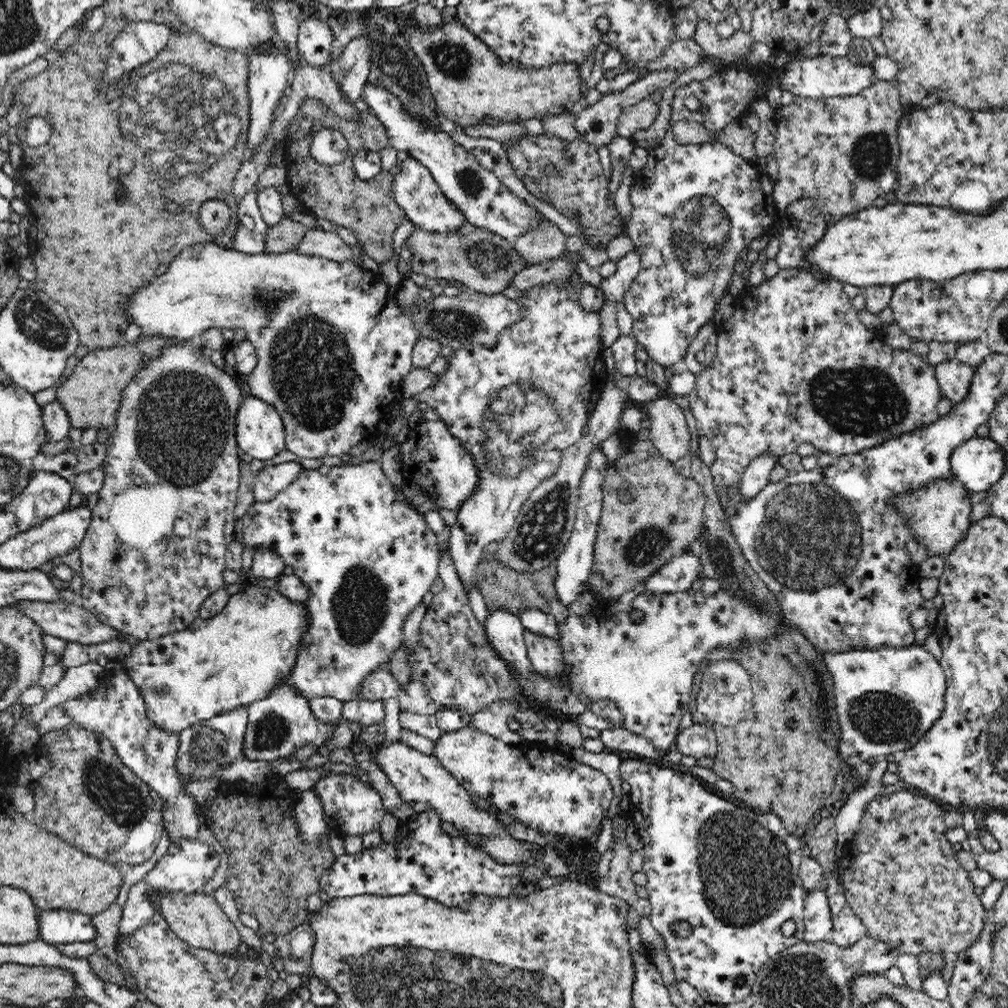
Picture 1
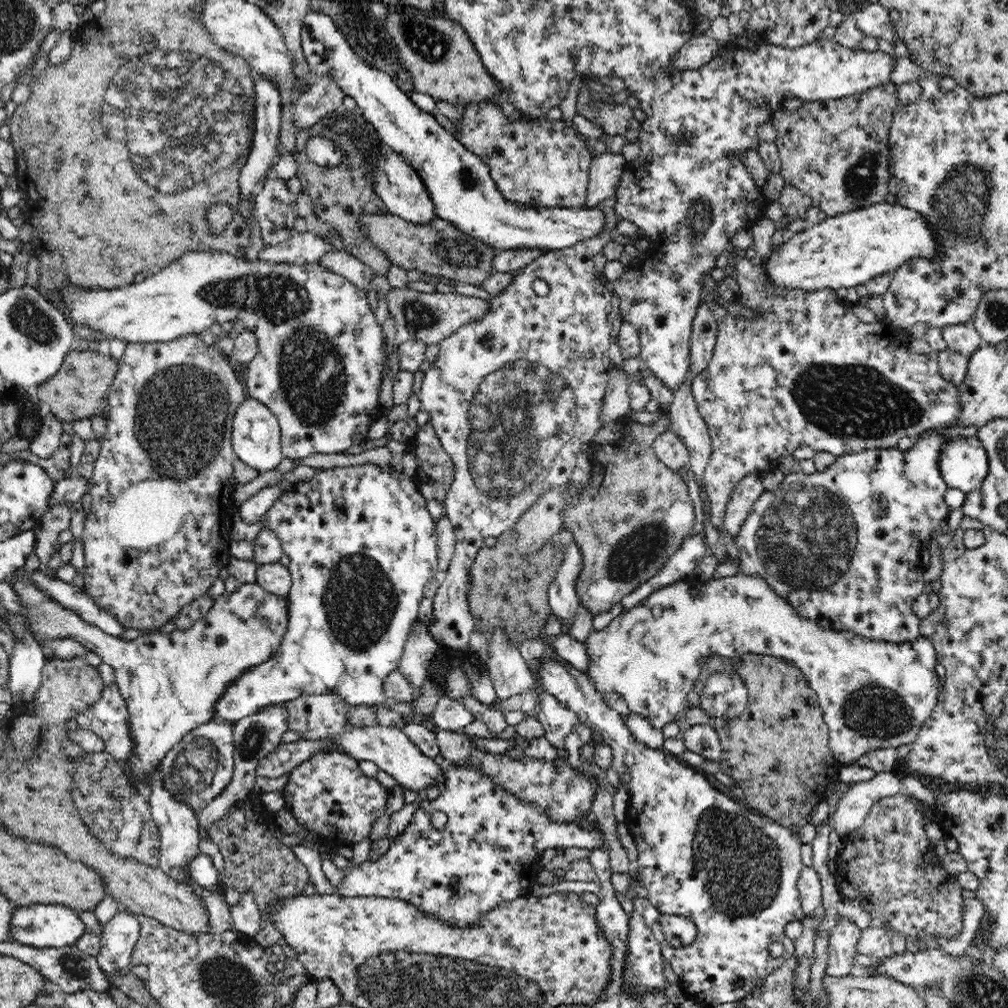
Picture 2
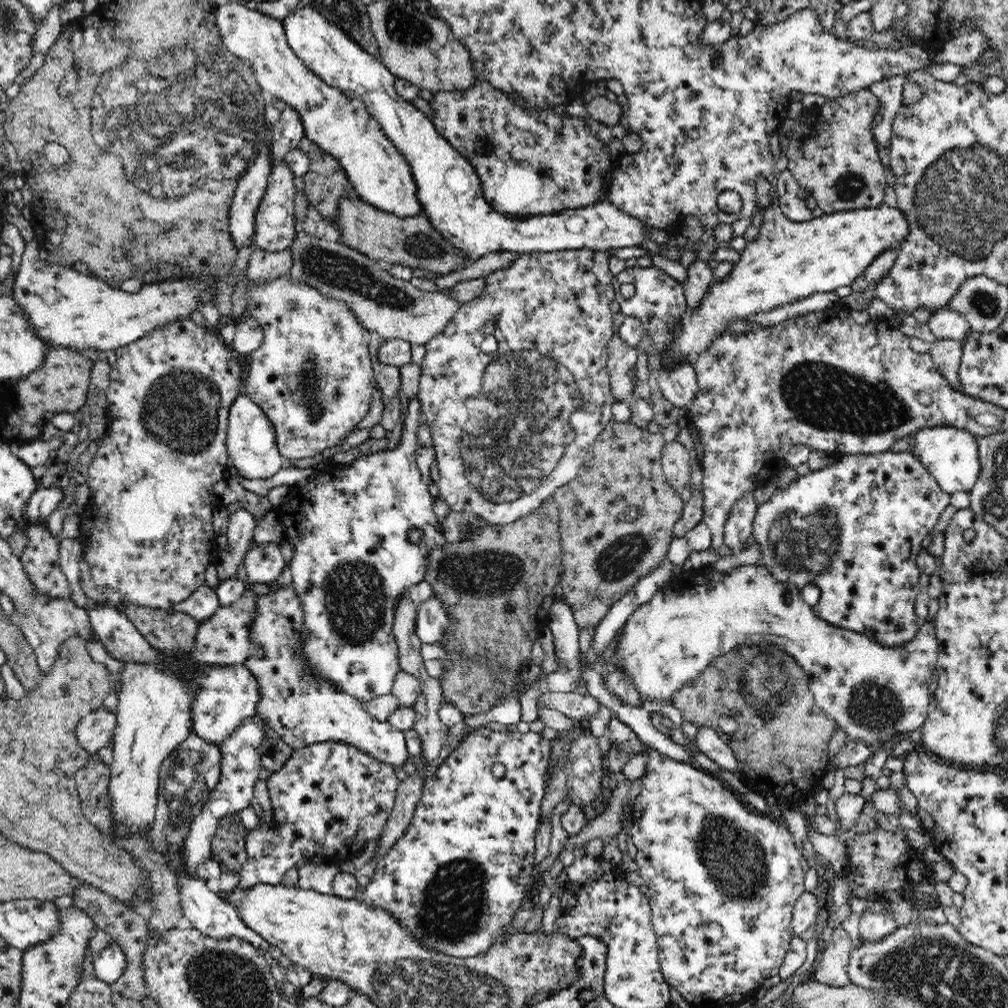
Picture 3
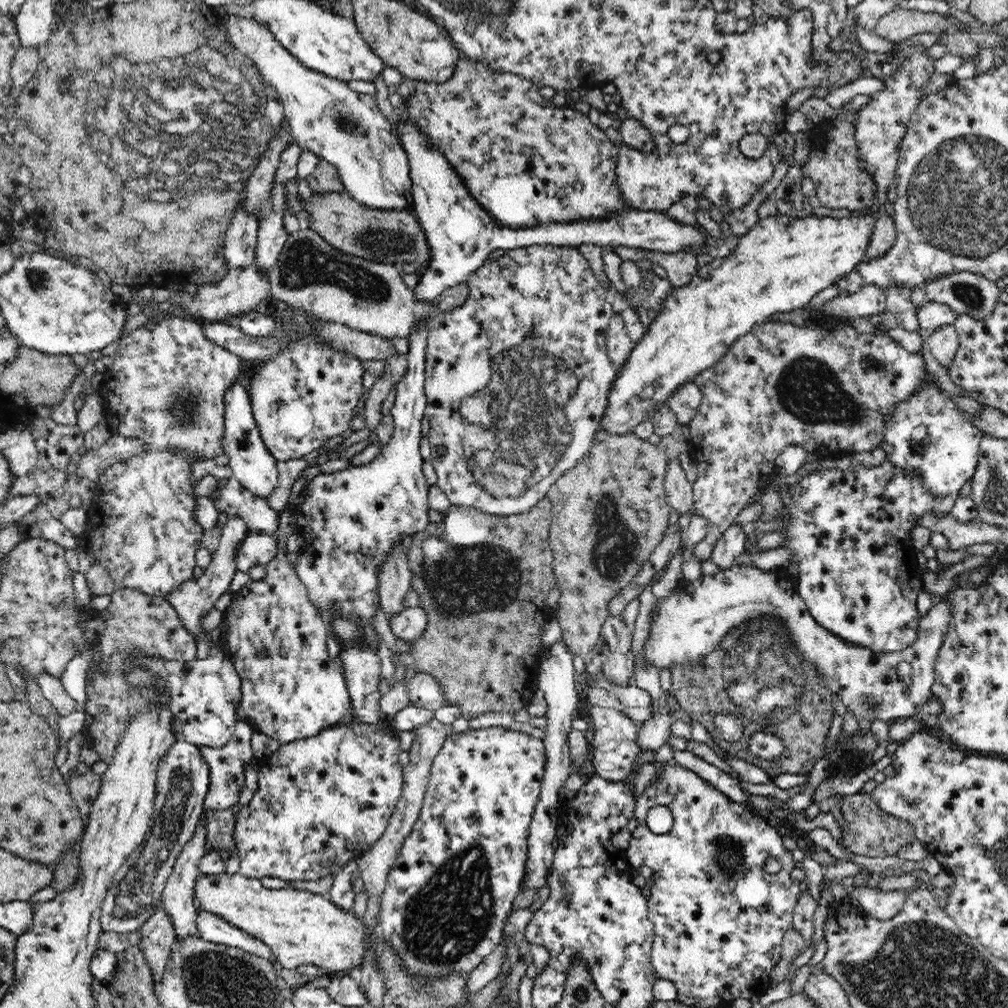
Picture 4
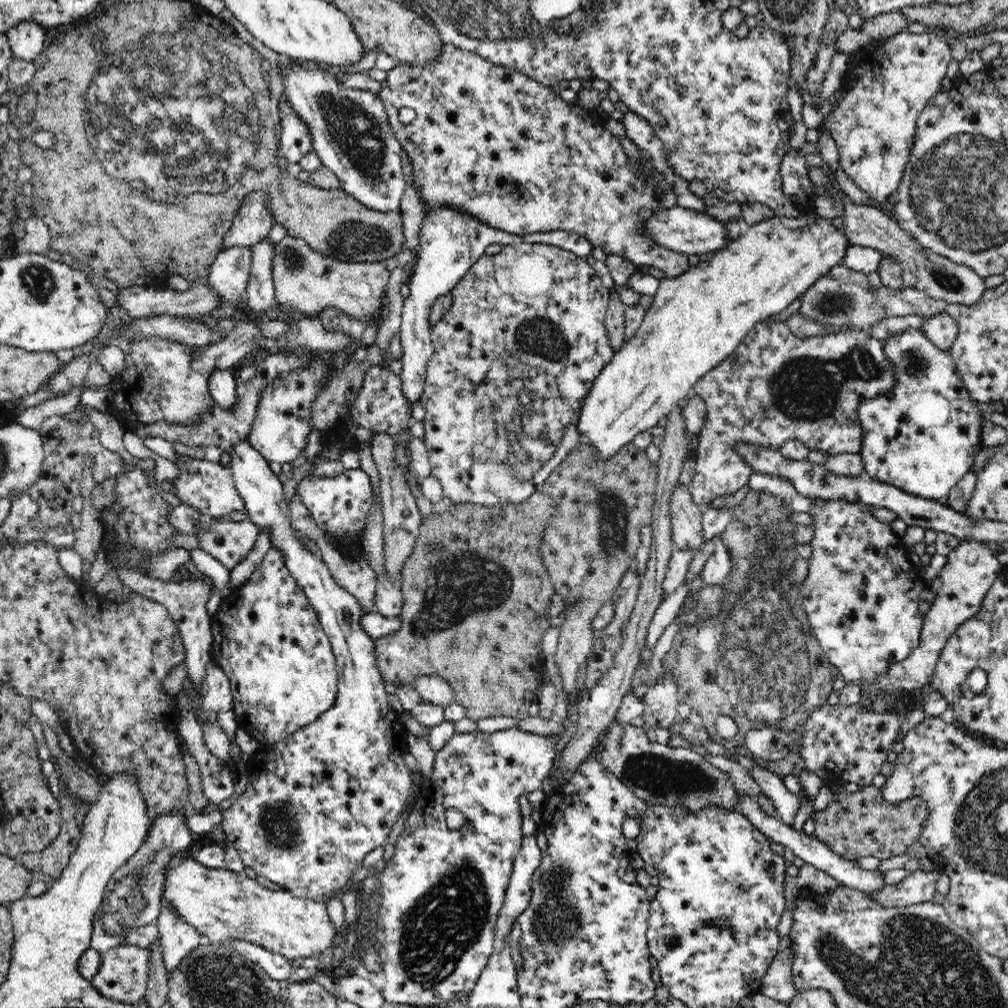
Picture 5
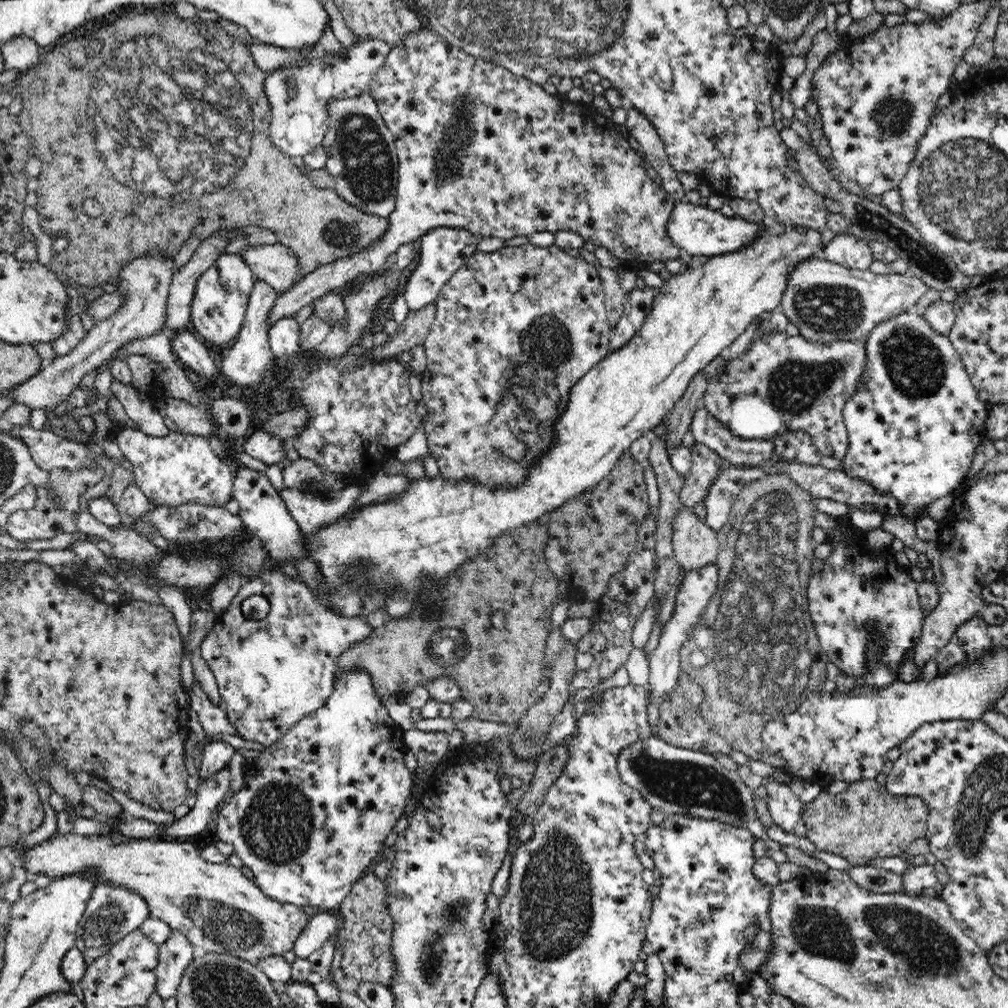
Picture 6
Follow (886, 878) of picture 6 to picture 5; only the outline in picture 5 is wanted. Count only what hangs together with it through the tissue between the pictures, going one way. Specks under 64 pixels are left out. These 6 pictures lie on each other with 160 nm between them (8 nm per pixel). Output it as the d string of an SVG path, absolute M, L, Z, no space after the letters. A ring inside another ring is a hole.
M738 793L738 811L746 815L751 822L754 823L760 831L762 831L768 838L771 838L778 844L783 844L789 847L796 857L804 860L804 862L823 870L828 876L839 880L841 884L848 888L855 888L856 890L870 893L878 892L880 888L884 888L884 879L882 879L883 872L875 870L864 870L858 866L855 861L846 859L836 854L830 846L818 840L813 835L806 835L803 831L796 830L792 826L784 824L784 821L777 815L768 815L760 809L760 806L751 797L745 794Z

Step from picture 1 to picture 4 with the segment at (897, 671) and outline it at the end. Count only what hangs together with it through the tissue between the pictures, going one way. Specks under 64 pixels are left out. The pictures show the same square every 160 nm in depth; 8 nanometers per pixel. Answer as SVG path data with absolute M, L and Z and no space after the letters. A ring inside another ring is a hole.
M736 564L729 567L729 570L722 570L714 575L702 575L695 582L684 582L676 592L673 592L669 598L664 598L660 602L660 610L658 616L650 628L650 636L644 648L644 656L646 660L646 668L654 668L655 672L660 668L670 668L675 664L690 664L690 662L698 662L708 654L712 653L716 646L720 646L725 636L740 624L746 624L758 616L770 616L774 614L776 618L780 618L778 622L784 624L784 628L789 630L790 638L797 647L801 656L812 665L817 672L817 678L822 680L824 688L830 688L830 692L838 694L840 700L850 706L850 710L866 720L874 720L874 718L882 718L882 720L892 720L892 718L908 718L908 716L916 716L924 708L926 701L932 696L931 688L935 680L935 664L939 655L941 644L944 643L945 634L948 630L948 622L950 619L950 607L945 594L942 596L941 602L934 604L932 609L921 618L919 622L919 632L917 640L902 651L890 652L874 652L871 648L860 647L857 644L848 643L847 640L840 639L840 636L832 634L824 626L820 626L816 619L812 618L812 614L808 611L808 606L804 603L804 598L800 592L796 592L796 582L792 582L790 576L776 576L777 570L761 570L758 567ZM900 662L908 662L912 666L912 680L906 688L900 686L900 692L892 690L892 670L894 670L894 680L900 680L898 672L896 672L896 664Z

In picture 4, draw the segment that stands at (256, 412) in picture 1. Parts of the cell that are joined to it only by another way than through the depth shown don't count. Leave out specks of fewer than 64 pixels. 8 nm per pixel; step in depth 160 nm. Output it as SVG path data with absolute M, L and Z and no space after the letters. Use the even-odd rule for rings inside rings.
M236 383L226 392L225 403L224 452L229 457L229 466L232 469L233 477L258 498L270 498L278 486L278 461L263 441L262 433L255 421L250 395L244 387Z

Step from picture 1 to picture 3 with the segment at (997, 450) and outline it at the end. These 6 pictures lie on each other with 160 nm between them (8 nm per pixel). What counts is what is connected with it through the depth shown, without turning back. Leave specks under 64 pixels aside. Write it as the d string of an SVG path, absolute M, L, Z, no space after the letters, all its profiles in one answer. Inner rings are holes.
M942 425L917 430L907 437L913 438L913 447L908 451L919 458L944 492L949 495L954 492L969 492L976 484L981 469L977 436L956 427Z

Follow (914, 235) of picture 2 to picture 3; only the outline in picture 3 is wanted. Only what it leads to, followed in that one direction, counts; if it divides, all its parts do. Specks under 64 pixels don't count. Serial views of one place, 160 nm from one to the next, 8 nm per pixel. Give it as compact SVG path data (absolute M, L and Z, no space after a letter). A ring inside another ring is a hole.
M778 176L772 182L772 202L762 211L758 240L745 244L738 262L732 265L724 280L713 276L699 307L682 314L680 330L674 332L674 342L664 356L666 363L680 359L693 362L714 335L728 330L730 322L746 320L754 314L808 298L816 292L832 292L839 286L851 286L880 254L898 249L911 237L906 214L884 202L872 209L824 214L804 222L790 220L779 206L775 185Z

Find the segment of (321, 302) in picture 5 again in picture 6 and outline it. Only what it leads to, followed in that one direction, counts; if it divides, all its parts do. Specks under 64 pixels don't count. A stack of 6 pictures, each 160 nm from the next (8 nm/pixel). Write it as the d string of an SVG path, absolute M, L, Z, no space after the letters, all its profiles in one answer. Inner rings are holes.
M282 243L247 247L239 252L256 279L263 279L278 294L286 293L302 280L298 255Z

